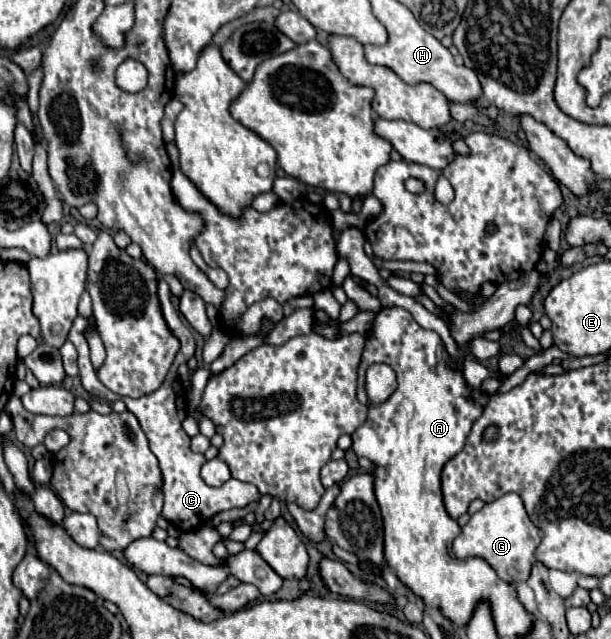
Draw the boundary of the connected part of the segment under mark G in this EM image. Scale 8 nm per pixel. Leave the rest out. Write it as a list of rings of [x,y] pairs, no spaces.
[[[505,494],[495,502],[485,504],[471,520],[461,528],[461,534],[453,540],[453,552],[457,558],[483,558],[501,580],[519,584],[529,578],[533,552],[541,542],[539,528],[529,520],[523,502],[517,494]]]

